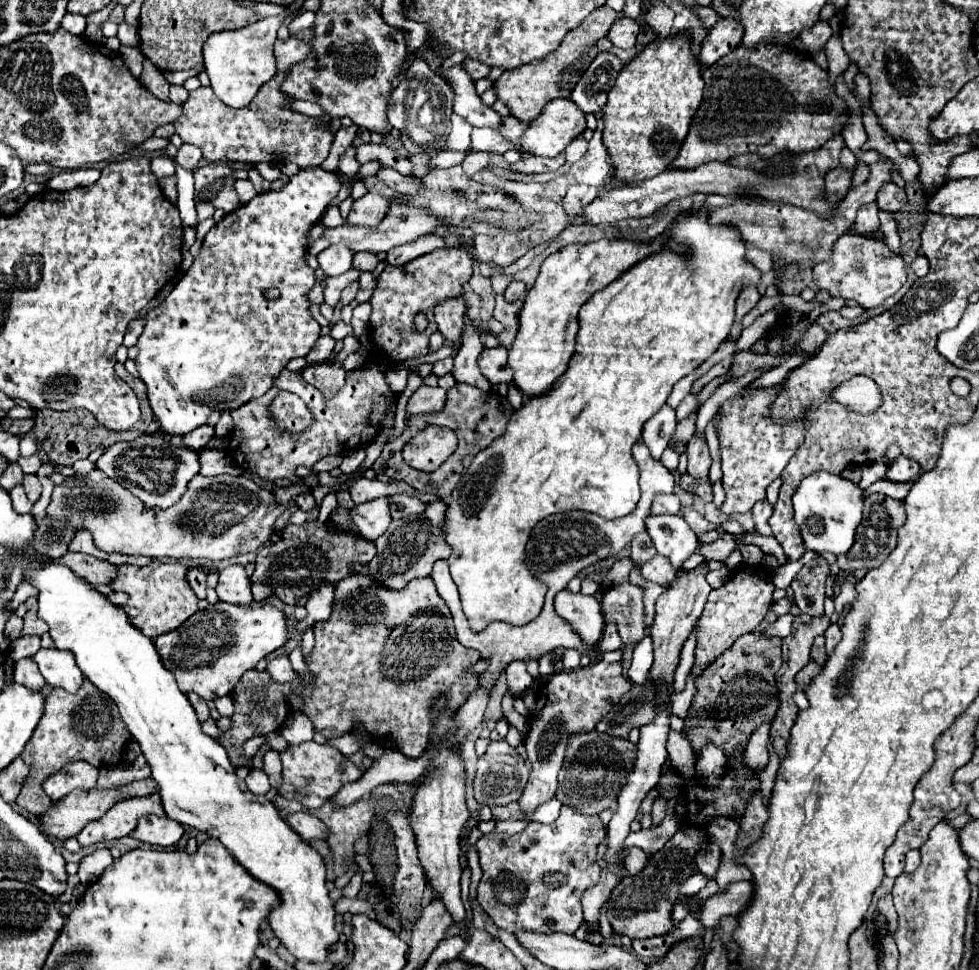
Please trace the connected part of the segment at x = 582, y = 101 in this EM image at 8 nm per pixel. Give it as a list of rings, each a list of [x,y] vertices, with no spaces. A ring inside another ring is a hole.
[[[599,52],[589,70],[583,74],[581,82],[577,82],[573,88],[571,100],[577,104],[577,108],[585,114],[599,112],[605,106],[607,94],[611,92],[621,68],[623,62],[613,52]]]

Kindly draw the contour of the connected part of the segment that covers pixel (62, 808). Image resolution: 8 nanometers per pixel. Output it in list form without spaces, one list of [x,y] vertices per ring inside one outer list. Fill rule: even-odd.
[[[145,778],[145,780],[133,782],[133,784],[123,786],[123,788],[115,788],[115,790],[97,790],[97,788],[91,790],[91,792],[75,790],[75,792],[67,794],[61,802],[57,802],[57,804],[53,806],[53,810],[49,810],[45,816],[41,816],[41,826],[43,826],[43,830],[45,830],[47,834],[65,840],[65,838],[77,836],[77,834],[83,830],[83,826],[85,826],[87,822],[101,818],[101,816],[109,810],[109,806],[113,806],[113,802],[117,802],[117,798],[121,800],[121,798],[127,798],[127,796],[131,796],[131,794],[133,794],[133,796],[139,796],[139,794],[145,796],[145,794],[151,794],[151,792],[155,792],[155,790],[157,790],[157,786],[155,786],[153,778]]]

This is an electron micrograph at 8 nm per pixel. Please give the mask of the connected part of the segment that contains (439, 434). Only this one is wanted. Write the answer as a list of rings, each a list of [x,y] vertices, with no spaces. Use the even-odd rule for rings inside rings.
[[[429,424],[403,446],[403,458],[415,470],[433,472],[455,452],[455,448],[457,434],[451,428]]]

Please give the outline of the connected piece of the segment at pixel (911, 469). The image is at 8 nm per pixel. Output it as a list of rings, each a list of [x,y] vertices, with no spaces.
[[[895,458],[887,470],[887,478],[891,482],[915,482],[921,474],[921,466],[909,458]]]

